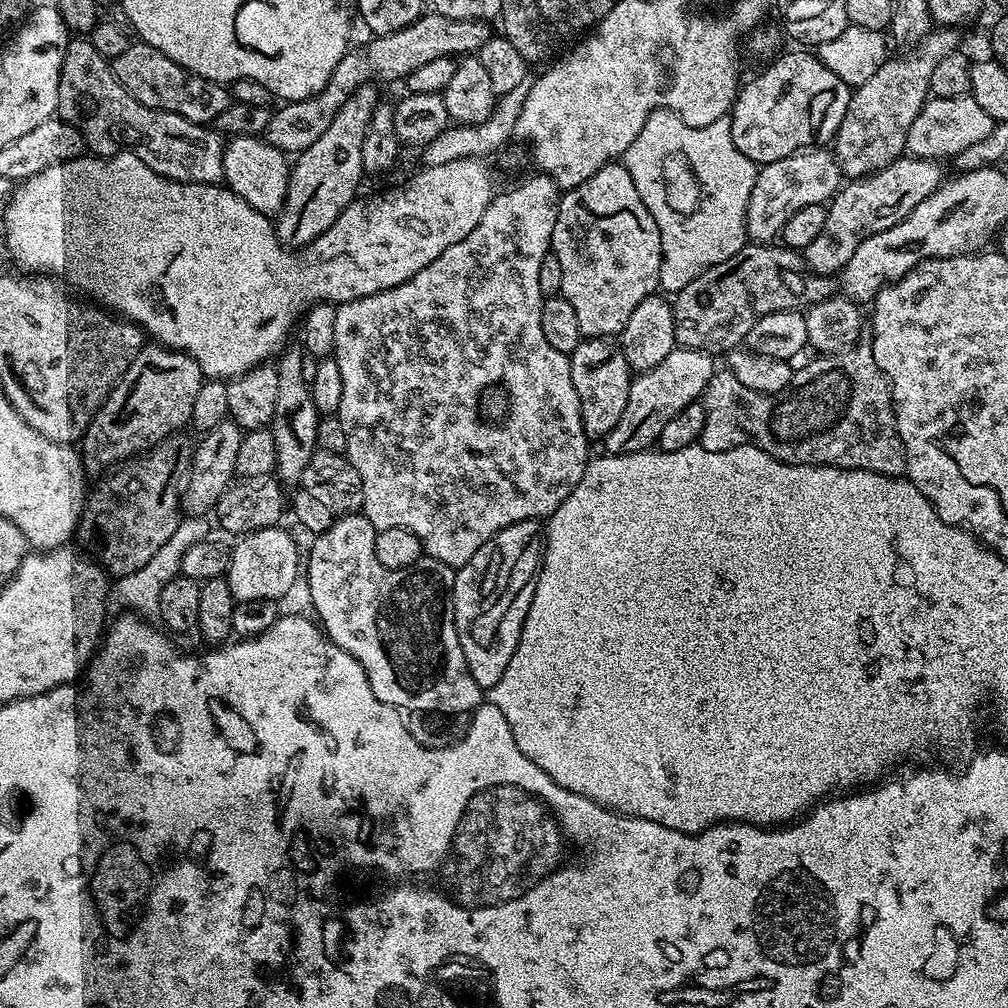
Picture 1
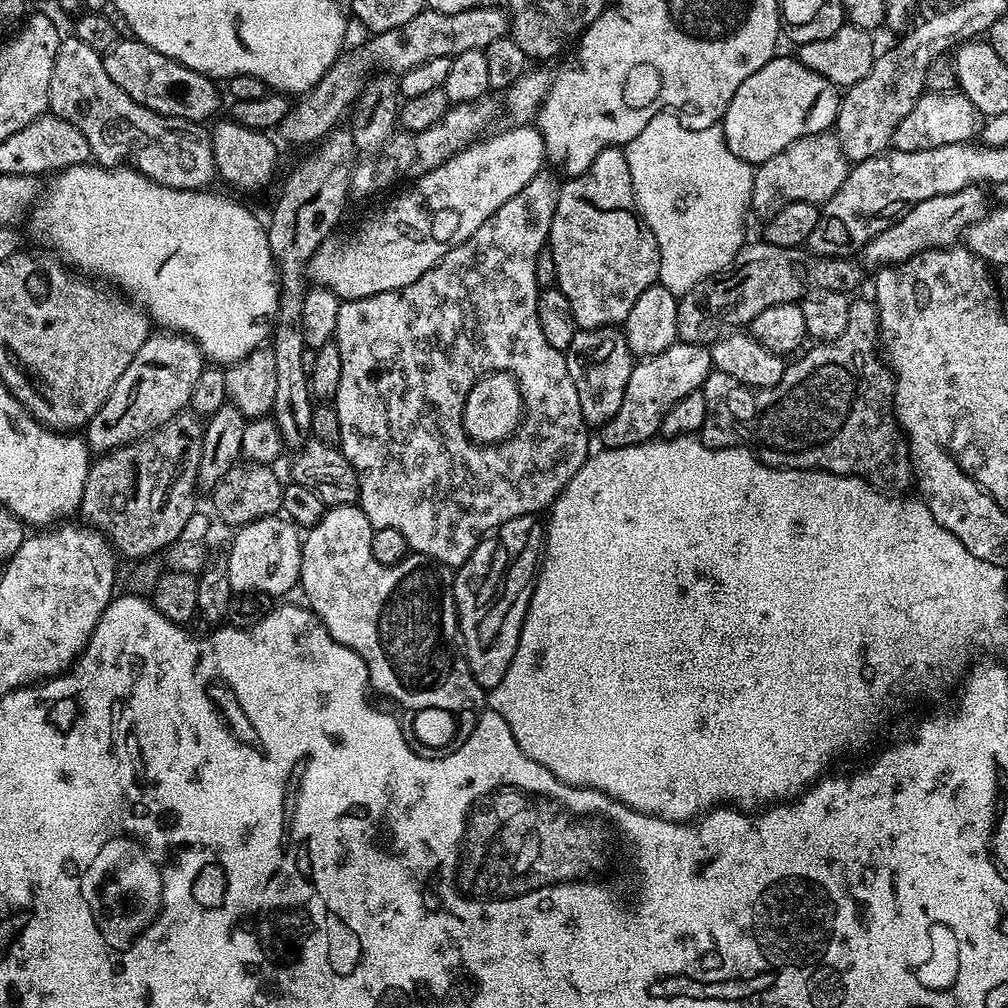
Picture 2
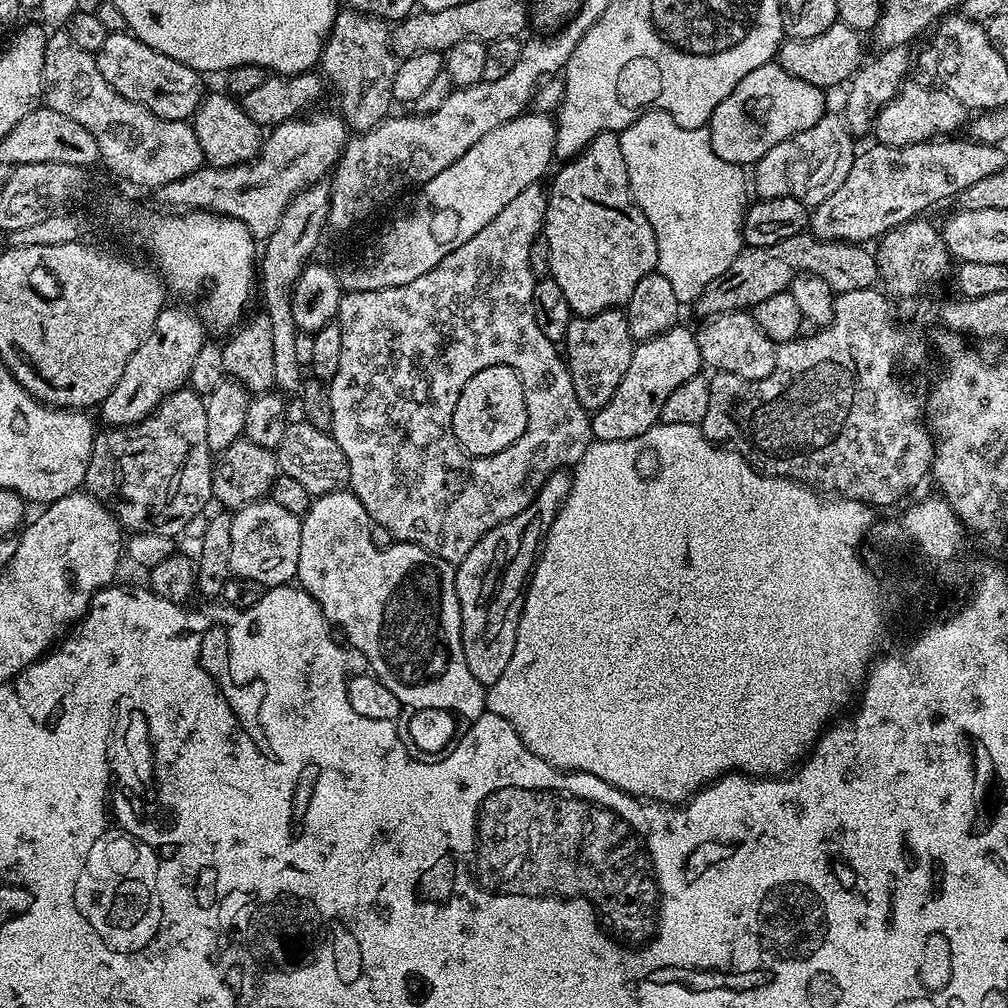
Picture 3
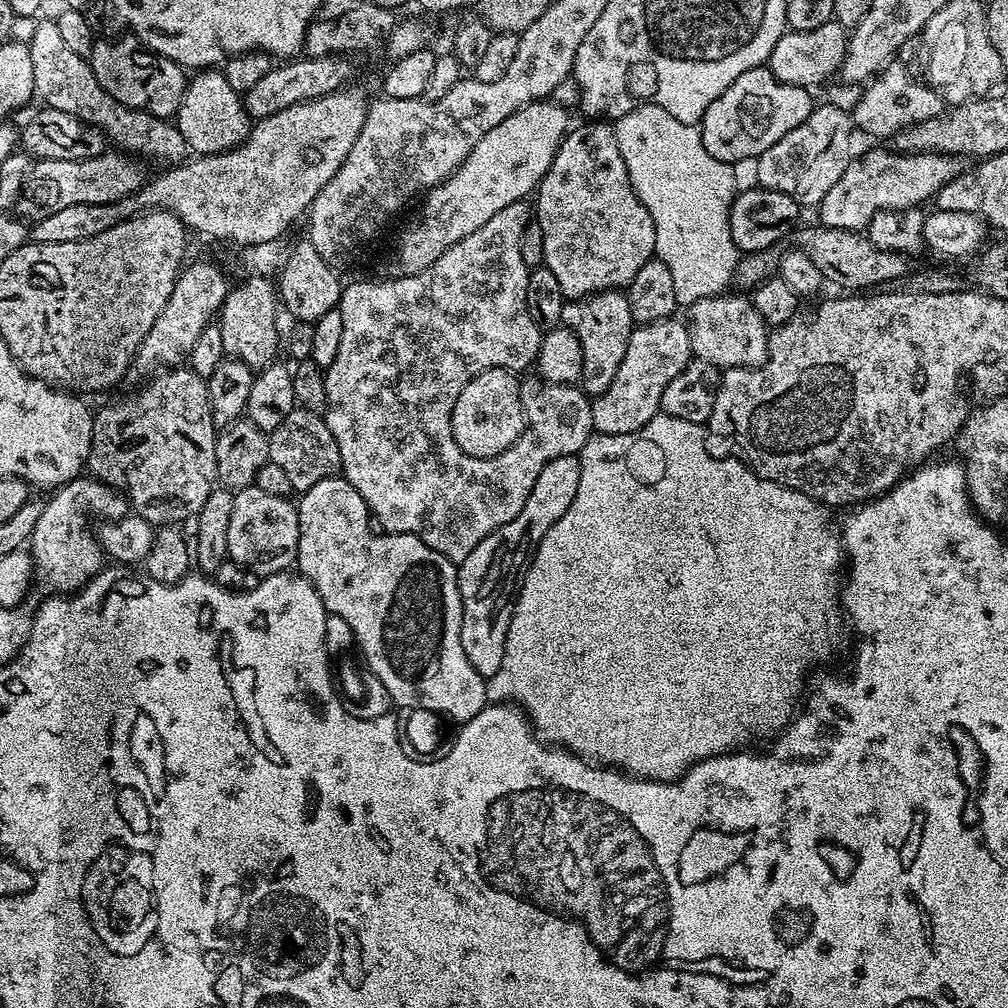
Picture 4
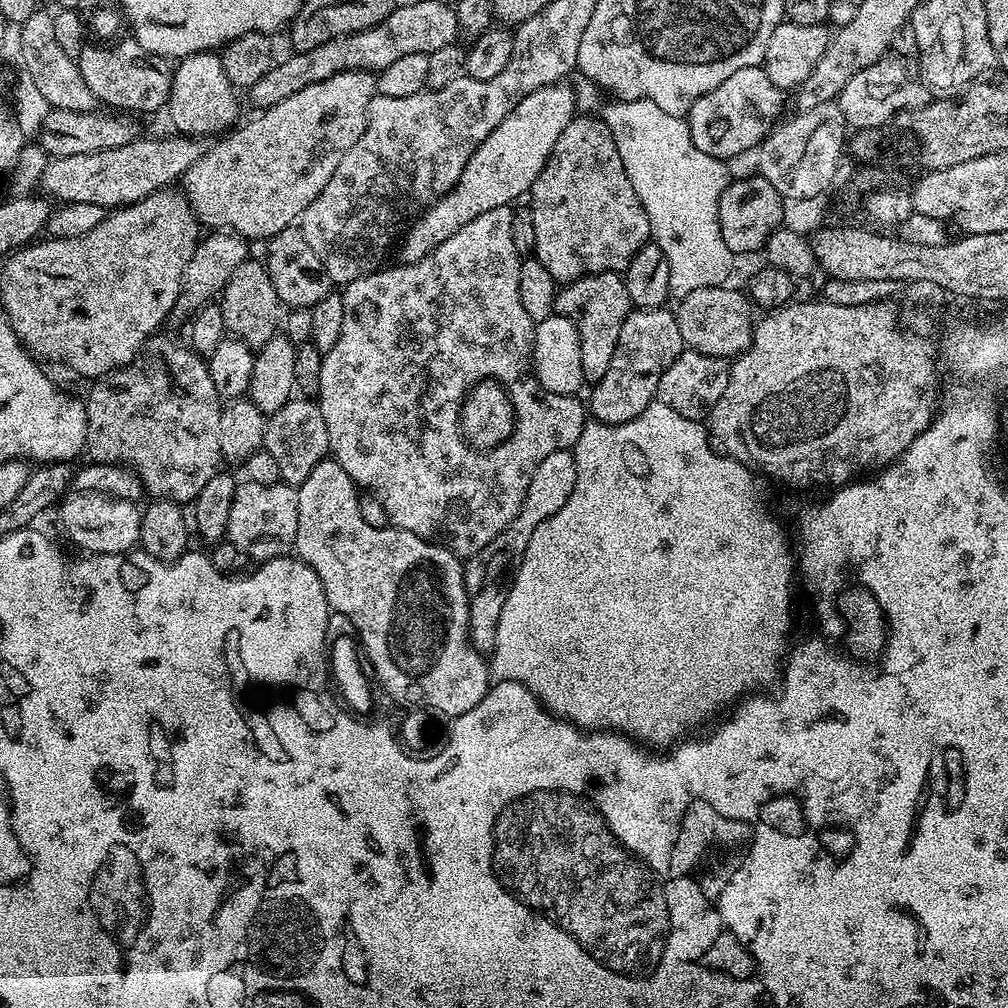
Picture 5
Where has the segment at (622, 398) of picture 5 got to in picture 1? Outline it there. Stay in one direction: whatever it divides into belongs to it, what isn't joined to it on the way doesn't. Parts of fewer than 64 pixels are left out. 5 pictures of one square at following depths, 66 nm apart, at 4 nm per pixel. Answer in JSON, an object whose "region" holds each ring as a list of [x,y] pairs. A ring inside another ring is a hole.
{"region":[[[675,347],[658,366],[654,366],[648,372],[641,372],[635,377],[630,386],[630,398],[626,398],[626,410],[622,410],[622,418],[618,418],[618,426],[610,430],[610,434],[603,437],[603,451],[613,456],[625,456],[627,452],[642,452],[651,449],[657,443],[662,434],[662,426],[678,414],[678,410],[686,410],[686,406],[697,403],[703,397],[706,386],[710,382],[714,365],[713,357],[707,352],[699,352],[693,348]]]}

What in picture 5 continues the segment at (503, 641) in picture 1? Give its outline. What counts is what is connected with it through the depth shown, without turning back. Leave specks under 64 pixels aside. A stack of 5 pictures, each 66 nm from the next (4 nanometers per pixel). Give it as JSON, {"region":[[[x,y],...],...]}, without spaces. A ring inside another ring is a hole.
{"region":[[[563,448],[554,450],[542,462],[538,462],[538,470],[534,470],[534,478],[530,478],[530,486],[526,498],[522,502],[522,510],[518,510],[518,518],[494,538],[476,556],[467,557],[464,564],[464,585],[468,595],[468,635],[481,654],[491,653],[494,638],[498,635],[498,617],[502,615],[502,606],[506,606],[506,594],[516,577],[520,559],[526,554],[526,546],[530,546],[530,538],[534,530],[546,522],[574,494],[574,482],[578,482],[578,470],[571,450]]]}

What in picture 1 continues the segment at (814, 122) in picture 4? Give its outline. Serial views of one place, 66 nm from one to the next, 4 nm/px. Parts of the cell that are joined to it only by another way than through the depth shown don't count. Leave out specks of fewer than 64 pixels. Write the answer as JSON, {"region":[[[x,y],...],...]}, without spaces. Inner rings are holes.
{"region":[[[813,146],[795,152],[792,156],[786,158],[778,158],[778,162],[770,162],[763,165],[757,171],[756,181],[754,182],[754,190],[750,194],[750,202],[746,210],[745,226],[748,227],[748,235],[756,242],[772,242],[783,233],[786,222],[798,210],[802,210],[802,206],[810,206],[811,204],[824,204],[831,201],[836,195],[842,184],[842,173],[840,164],[836,160],[835,155],[827,147]]]}

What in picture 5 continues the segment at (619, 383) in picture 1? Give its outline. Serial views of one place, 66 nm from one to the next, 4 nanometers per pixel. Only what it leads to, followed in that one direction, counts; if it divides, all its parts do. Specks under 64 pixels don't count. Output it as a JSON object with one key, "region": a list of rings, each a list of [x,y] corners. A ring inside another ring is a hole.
{"region":[[[619,272],[583,276],[557,291],[555,315],[568,318],[577,327],[581,339],[582,374],[589,385],[598,383],[602,374],[606,374],[610,361],[614,359],[614,350],[618,350],[622,322],[626,322],[633,308],[630,294],[626,294],[623,275]]]}

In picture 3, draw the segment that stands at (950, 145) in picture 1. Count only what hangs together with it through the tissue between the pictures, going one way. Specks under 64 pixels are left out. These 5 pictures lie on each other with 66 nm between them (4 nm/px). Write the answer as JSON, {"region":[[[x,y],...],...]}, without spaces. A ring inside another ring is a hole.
{"region":[[[908,82],[901,87],[891,102],[884,105],[876,113],[874,121],[875,139],[886,146],[898,146],[899,148],[902,146],[910,146],[911,144],[923,144],[930,140],[947,137],[949,134],[959,133],[956,131],[963,126],[964,115],[966,115],[964,104],[958,102],[958,98],[954,98],[954,94],[950,94],[947,88]]]}

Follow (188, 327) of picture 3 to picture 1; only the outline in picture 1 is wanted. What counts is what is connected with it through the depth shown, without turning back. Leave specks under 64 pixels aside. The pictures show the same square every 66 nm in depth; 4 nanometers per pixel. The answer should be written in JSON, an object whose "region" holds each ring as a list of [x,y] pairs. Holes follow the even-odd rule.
{"region":[[[155,342],[141,348],[140,353],[130,362],[130,366],[120,375],[120,380],[113,386],[112,393],[104,400],[103,406],[96,411],[95,418],[90,422],[88,431],[84,434],[82,459],[85,469],[89,473],[107,473],[113,466],[131,461],[147,453],[160,441],[177,435],[183,429],[180,427],[191,421],[194,398],[200,387],[204,385],[205,379],[204,371],[198,366],[196,359],[185,352],[177,352],[175,348],[166,348],[163,344]]]}

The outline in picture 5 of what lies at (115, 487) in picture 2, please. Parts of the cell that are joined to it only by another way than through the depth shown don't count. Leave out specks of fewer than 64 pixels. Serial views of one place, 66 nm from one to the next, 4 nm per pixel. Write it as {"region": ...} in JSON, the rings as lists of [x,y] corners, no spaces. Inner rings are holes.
{"region":[[[153,335],[149,339],[146,345],[148,357],[137,376],[124,376],[121,380],[109,379],[107,382],[97,383],[100,385],[86,396],[86,456],[89,456],[89,461],[97,464],[127,466],[137,474],[143,484],[143,491],[149,497],[175,500],[177,504],[184,506],[195,501],[202,486],[206,486],[206,482],[210,482],[210,478],[214,478],[221,467],[218,426],[222,401],[214,382],[210,382],[205,357],[187,343],[179,344],[168,336],[160,335]]]}

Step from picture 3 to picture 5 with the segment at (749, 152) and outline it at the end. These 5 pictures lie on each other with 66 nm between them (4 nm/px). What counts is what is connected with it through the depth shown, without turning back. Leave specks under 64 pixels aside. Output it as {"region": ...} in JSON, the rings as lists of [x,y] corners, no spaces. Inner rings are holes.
{"region":[[[763,67],[737,70],[726,78],[726,82],[722,82],[722,86],[714,86],[710,94],[702,94],[702,98],[693,102],[686,119],[694,146],[725,162],[731,161],[731,156],[740,156],[751,148],[753,151],[773,127],[784,96],[781,88],[770,82]]]}

